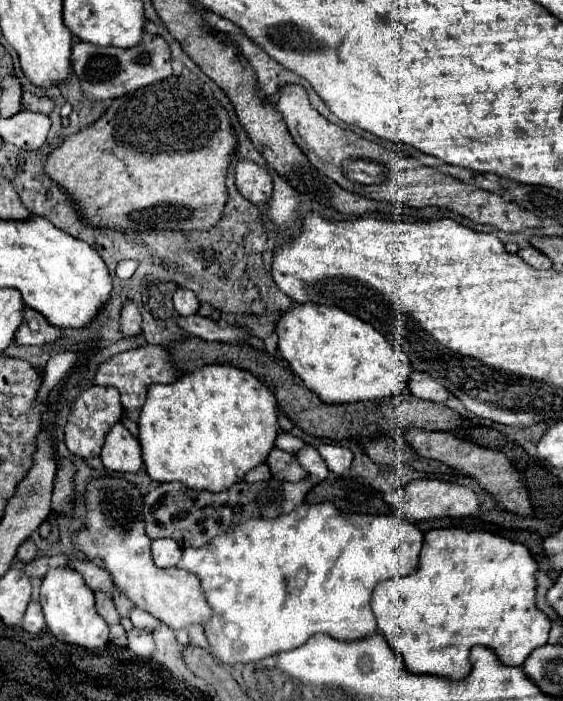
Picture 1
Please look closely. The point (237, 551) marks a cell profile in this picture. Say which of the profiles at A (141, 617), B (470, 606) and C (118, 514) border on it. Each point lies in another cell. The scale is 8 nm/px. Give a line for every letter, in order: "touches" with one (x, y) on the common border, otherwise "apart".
A: apart
B: touches (394, 578)
C: touches (202, 588)

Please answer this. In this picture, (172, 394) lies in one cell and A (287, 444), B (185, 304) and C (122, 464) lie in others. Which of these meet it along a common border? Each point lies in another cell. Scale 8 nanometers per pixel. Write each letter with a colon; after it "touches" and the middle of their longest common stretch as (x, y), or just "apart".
A: touches (275, 439)
B: apart
C: touches (141, 452)

